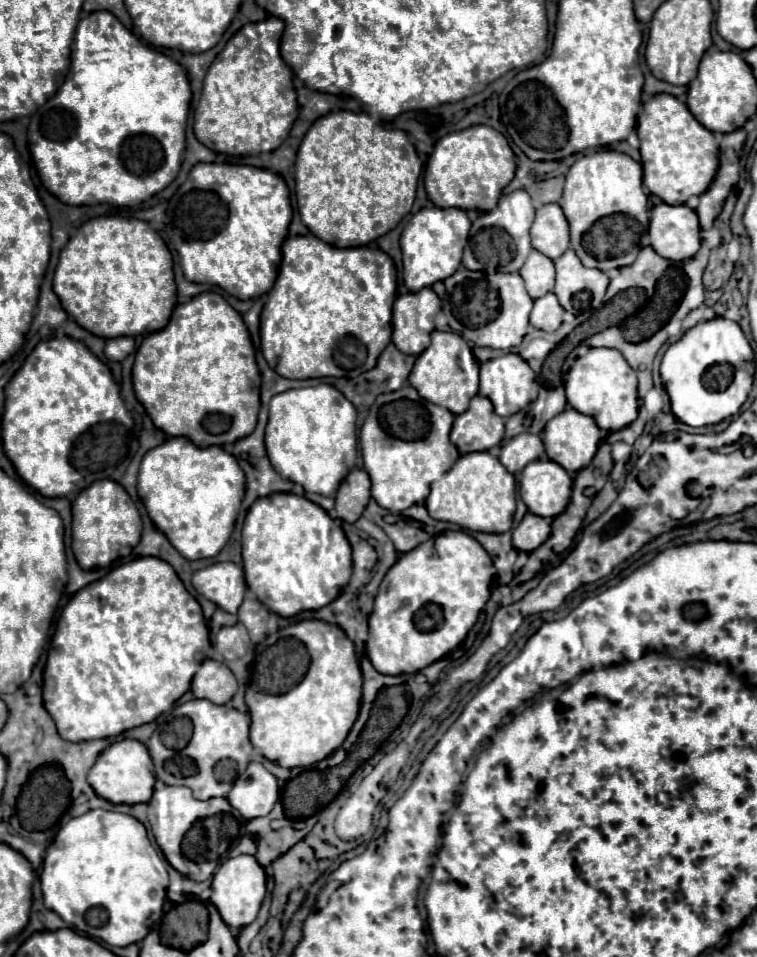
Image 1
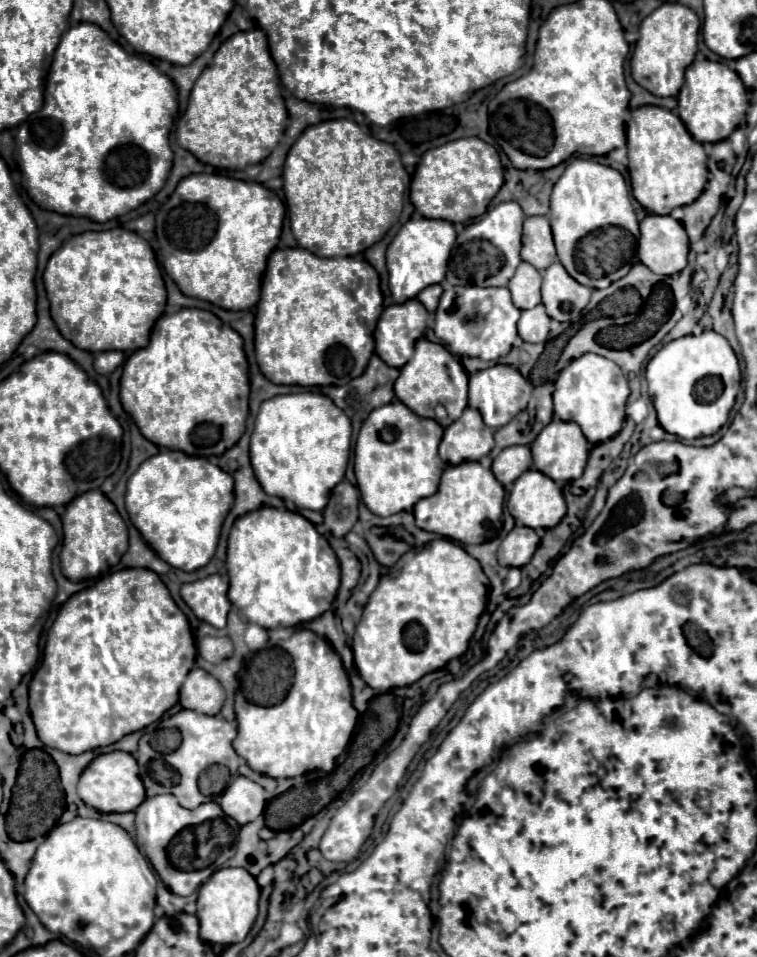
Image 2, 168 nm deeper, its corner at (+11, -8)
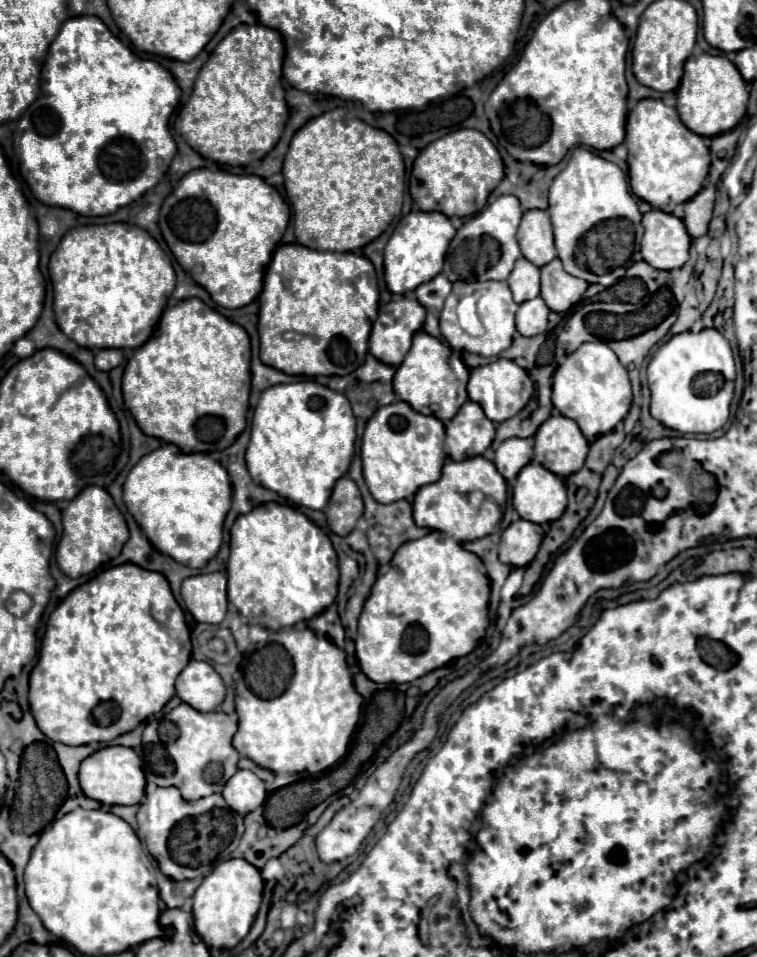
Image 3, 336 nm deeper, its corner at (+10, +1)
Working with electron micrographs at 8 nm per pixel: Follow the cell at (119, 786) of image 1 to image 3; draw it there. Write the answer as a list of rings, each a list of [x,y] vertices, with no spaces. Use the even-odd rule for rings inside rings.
[[[105,747],[89,755],[79,769],[79,783],[89,799],[103,805],[137,805],[145,795],[145,771],[142,758],[129,747]]]

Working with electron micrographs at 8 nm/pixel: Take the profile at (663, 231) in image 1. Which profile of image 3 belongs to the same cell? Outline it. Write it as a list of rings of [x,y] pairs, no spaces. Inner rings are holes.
[[[651,209],[649,213],[643,215],[643,241],[641,241],[641,255],[643,259],[655,267],[655,269],[679,269],[685,265],[689,259],[689,247],[691,247],[691,237],[683,225],[681,219],[677,219],[671,213],[665,213],[661,209]]]

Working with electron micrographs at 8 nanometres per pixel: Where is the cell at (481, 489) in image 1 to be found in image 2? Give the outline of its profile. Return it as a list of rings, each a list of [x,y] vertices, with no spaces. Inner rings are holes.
[[[462,462],[444,470],[438,492],[434,496],[420,498],[414,506],[414,516],[416,526],[422,530],[446,536],[460,544],[478,544],[498,536],[502,528],[502,510],[504,488],[494,478],[492,470],[484,468],[480,462]]]

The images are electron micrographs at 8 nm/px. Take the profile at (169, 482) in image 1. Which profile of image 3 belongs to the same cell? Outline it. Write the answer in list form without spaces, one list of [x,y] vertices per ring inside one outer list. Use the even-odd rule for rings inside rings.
[[[163,445],[141,457],[141,461],[131,469],[123,485],[123,501],[155,549],[173,557],[181,565],[201,569],[217,555],[221,547],[223,521],[231,509],[231,481],[227,469],[213,461],[207,453],[185,455],[175,445]]]

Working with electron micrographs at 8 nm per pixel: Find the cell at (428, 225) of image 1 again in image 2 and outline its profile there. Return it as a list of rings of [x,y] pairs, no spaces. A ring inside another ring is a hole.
[[[410,218],[394,236],[386,250],[386,264],[390,274],[390,292],[394,302],[402,304],[416,298],[420,290],[432,284],[440,284],[446,276],[451,250],[456,244],[457,233],[454,224],[446,220]]]

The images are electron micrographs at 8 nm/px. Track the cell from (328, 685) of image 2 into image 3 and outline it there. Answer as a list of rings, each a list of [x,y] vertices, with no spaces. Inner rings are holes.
[[[287,627],[277,631],[273,639],[281,643],[291,655],[294,665],[293,676],[287,691],[275,699],[259,699],[249,691],[243,680],[237,683],[235,712],[239,715],[239,731],[233,737],[233,747],[239,751],[239,755],[249,757],[259,767],[265,767],[273,773],[327,771],[347,753],[347,745],[349,745],[351,733],[355,731],[355,725],[361,715],[361,705],[363,705],[363,697],[353,687],[353,679],[345,661],[345,651],[329,643],[325,637],[319,637],[311,629],[297,631],[293,627]]]

